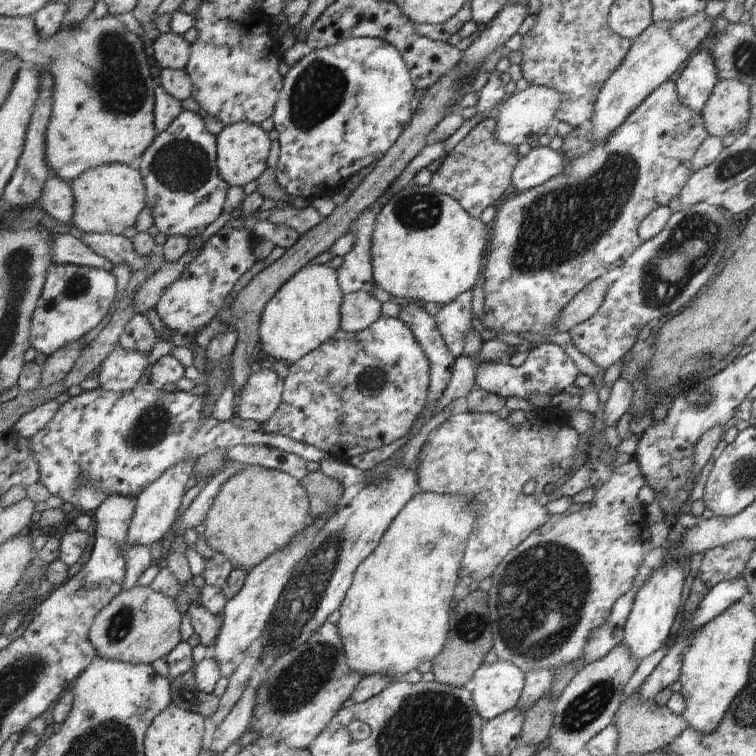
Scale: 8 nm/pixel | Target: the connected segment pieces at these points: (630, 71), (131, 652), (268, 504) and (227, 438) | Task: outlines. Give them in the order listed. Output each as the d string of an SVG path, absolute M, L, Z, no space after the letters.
M703 11L677 22L654 20L639 38L633 40L632 48L623 64L601 89L596 102L596 113L590 124L593 126L594 139L604 141L611 137L654 90L671 80L673 74L683 68L685 60L694 55L693 50L697 50L699 42L709 34L709 30L711 20Z
M135 585L131 590L119 593L95 618L90 630L90 641L106 659L118 660L124 663L153 664L155 660L168 656L180 645L182 608L169 596L150 587L150 585Z
M246 465L242 471L234 474L223 485L208 512L203 534L206 536L209 546L229 557L234 568L242 568L249 573L268 556L284 549L287 545L291 545L292 540L297 535L307 530L312 519L311 506L308 490L298 478L280 470L270 469L268 466Z
M151 380L133 390L116 393L99 387L82 391L63 403L54 419L30 438L40 482L52 496L69 502L79 512L91 512L112 494L137 498L178 462L197 460L217 449L263 445L298 454L309 462L333 460L320 448L263 431L244 430L229 421L204 418L204 396L189 391L166 392Z

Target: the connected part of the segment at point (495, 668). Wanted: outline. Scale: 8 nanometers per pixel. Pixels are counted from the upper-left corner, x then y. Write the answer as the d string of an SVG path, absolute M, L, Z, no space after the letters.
M497 660L477 669L473 698L485 720L517 708L526 685L526 674L512 662Z

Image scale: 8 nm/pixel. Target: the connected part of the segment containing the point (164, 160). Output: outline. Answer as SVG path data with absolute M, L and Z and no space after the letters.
M183 111L167 130L156 136L137 168L144 176L147 187L146 207L151 207L156 228L167 238L171 235L195 238L203 234L223 214L230 184L225 182L218 170L217 136L207 130L203 112Z

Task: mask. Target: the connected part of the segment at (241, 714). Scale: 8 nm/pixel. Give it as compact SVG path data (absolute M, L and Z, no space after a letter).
M247 687L242 694L241 700L232 708L226 719L220 724L213 734L213 739L208 746L216 753L222 753L239 740L249 728L249 722L256 712L258 690Z

